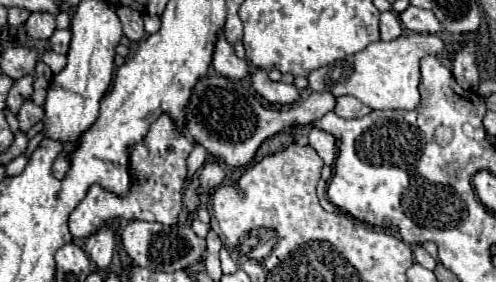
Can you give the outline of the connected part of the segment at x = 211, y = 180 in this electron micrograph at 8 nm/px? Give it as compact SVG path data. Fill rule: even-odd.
M217 160L205 162L205 166L199 172L199 182L203 188L217 188L225 178L225 168Z

